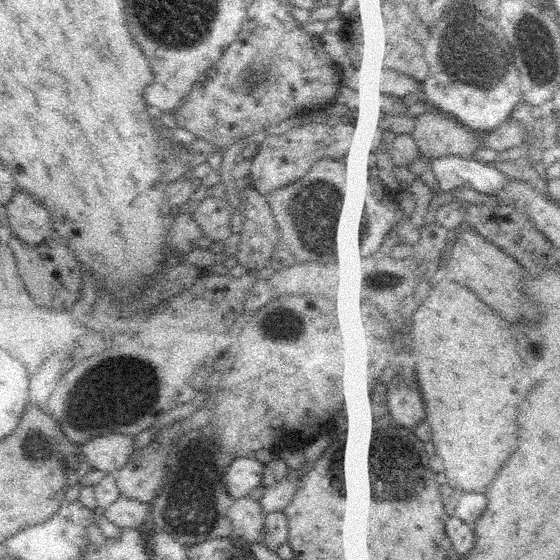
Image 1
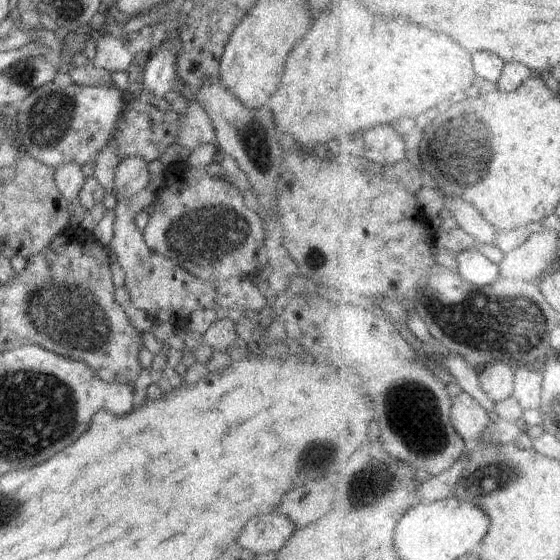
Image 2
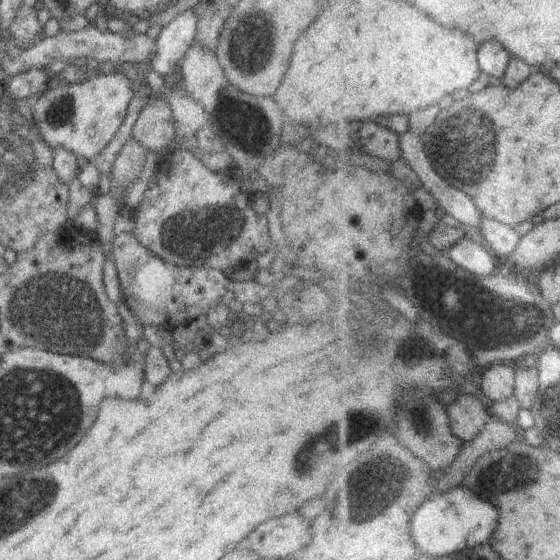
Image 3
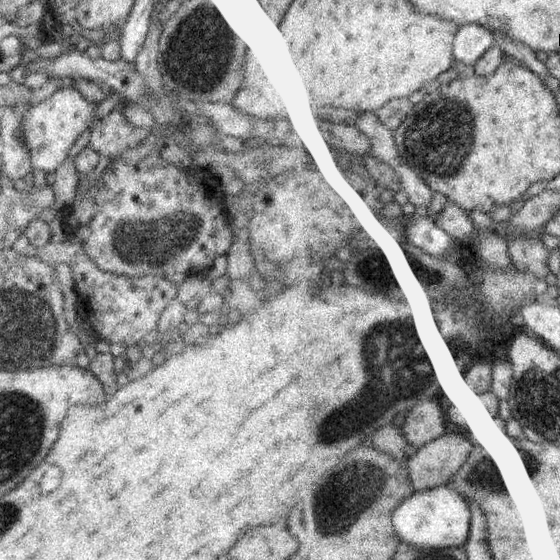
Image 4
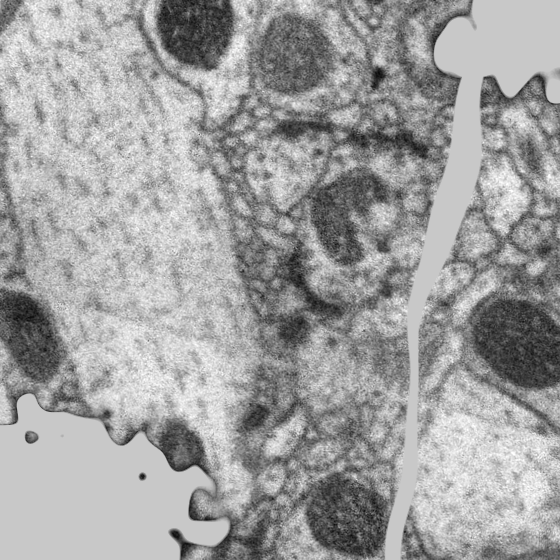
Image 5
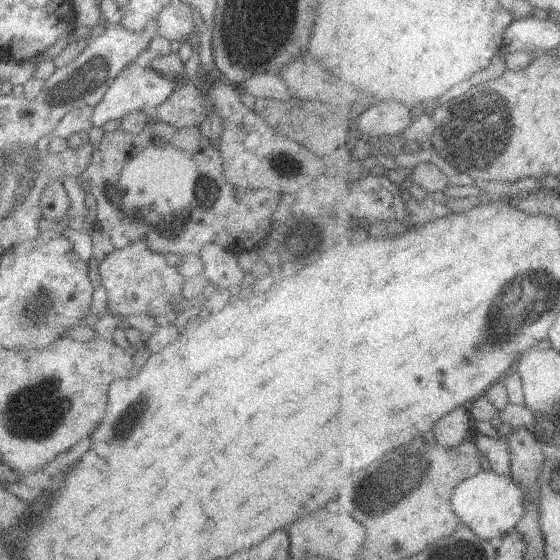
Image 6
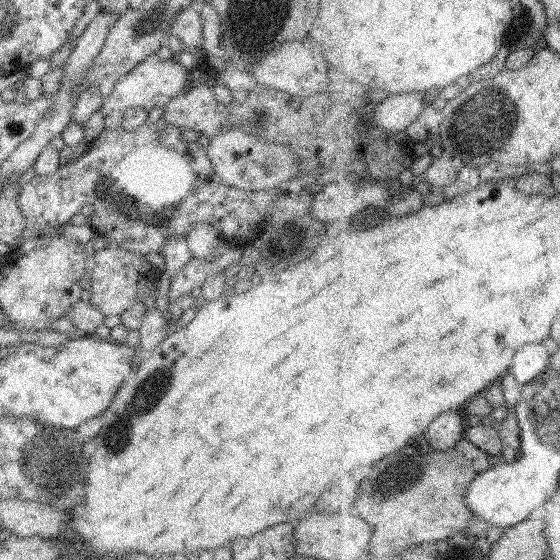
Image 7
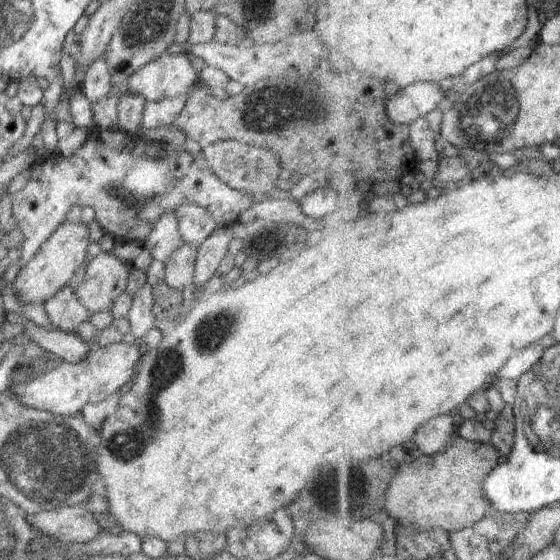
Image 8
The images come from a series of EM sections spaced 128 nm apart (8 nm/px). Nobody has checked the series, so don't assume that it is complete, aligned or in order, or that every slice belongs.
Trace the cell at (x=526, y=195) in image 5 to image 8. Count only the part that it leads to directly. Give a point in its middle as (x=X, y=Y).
(x=168, y=77)

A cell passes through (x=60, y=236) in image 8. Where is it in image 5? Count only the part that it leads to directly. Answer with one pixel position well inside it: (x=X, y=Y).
(x=306, y=61)

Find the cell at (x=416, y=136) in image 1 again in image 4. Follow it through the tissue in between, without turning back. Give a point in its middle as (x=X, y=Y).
(x=114, y=134)

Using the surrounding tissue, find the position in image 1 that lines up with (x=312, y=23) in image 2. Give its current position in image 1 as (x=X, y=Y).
(x=538, y=346)

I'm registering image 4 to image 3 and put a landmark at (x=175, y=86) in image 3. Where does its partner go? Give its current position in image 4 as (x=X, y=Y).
(x=124, y=103)

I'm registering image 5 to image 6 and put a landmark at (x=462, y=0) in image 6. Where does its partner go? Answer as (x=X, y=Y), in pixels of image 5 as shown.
(x=495, y=546)

